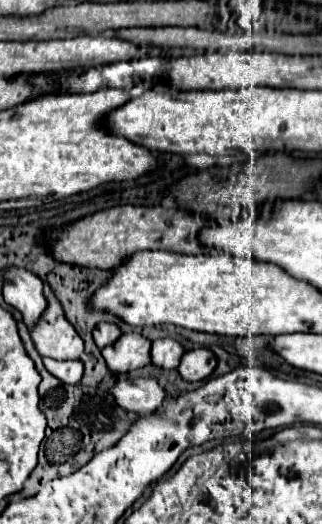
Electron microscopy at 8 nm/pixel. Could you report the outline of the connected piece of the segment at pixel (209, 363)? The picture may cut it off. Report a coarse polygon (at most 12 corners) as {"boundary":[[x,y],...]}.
{"boundary":[[208,349],[182,355],[178,373],[186,381],[204,381],[216,367]]}

